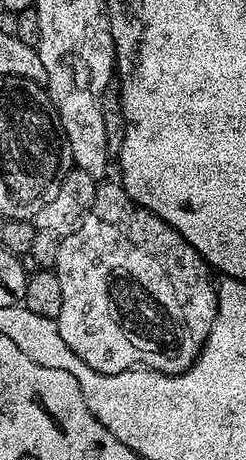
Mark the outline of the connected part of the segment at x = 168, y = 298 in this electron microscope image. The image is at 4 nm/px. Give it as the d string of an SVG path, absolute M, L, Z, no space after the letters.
M102 181L98 185L95 204L91 204L91 212L87 212L83 228L60 239L58 244L55 269L63 291L63 312L59 312L55 319L59 336L63 336L67 348L81 350L81 346L85 346L85 350L93 350L93 354L97 354L97 342L89 342L89 338L97 338L97 314L101 314L101 305L104 304L123 340L141 354L141 358L129 360L129 364L164 374L170 373L171 368L182 367L184 363L192 365L196 355L190 353L183 360L185 348L201 348L211 332L218 310L215 278L210 263L205 261L196 246L190 244L189 239L179 236L171 224L133 202L120 181L109 181Z

